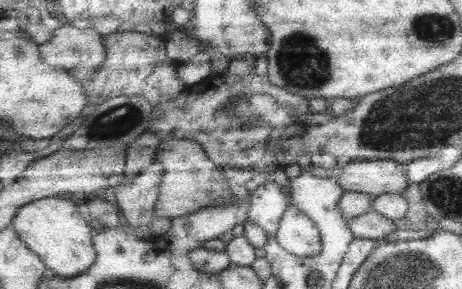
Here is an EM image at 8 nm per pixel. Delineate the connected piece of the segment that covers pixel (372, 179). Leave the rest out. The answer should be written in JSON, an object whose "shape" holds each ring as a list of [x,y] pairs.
{"shape":[[[353,160],[346,168],[337,169],[336,177],[348,191],[369,194],[375,198],[386,193],[402,195],[412,184],[407,166],[395,160]]]}

